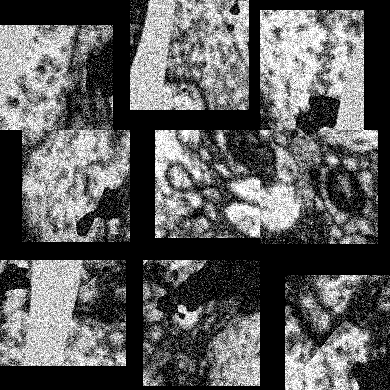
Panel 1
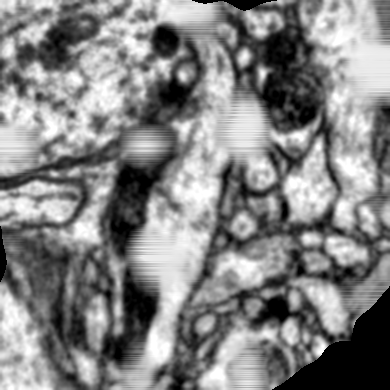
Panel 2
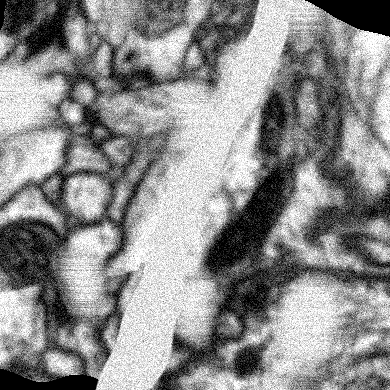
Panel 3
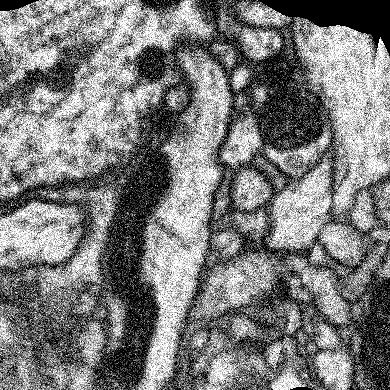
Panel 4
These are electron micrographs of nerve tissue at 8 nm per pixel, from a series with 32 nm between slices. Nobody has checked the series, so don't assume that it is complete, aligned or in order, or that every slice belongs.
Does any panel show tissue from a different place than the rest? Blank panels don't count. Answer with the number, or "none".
1

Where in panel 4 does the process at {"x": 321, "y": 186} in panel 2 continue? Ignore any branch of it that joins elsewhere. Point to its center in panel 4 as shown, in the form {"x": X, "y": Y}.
{"x": 299, "y": 214}

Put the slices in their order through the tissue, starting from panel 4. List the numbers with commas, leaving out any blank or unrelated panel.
4, 2, 3

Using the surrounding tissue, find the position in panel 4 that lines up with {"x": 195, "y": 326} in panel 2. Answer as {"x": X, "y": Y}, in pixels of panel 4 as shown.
{"x": 190, "y": 342}

